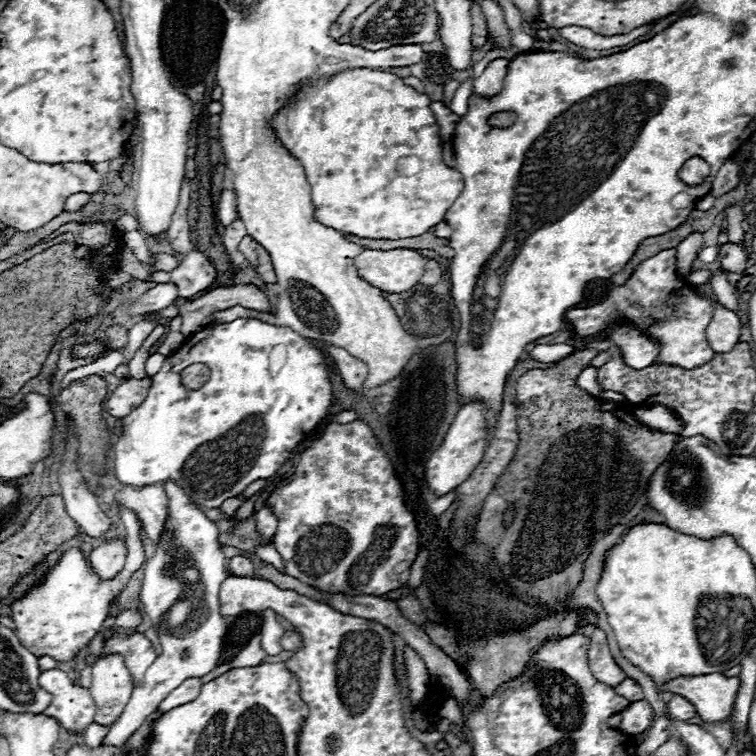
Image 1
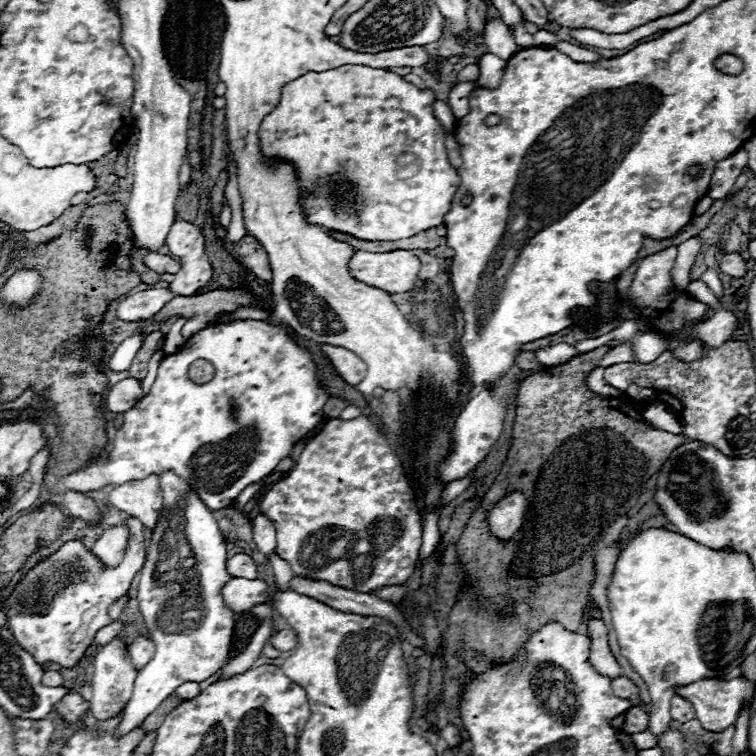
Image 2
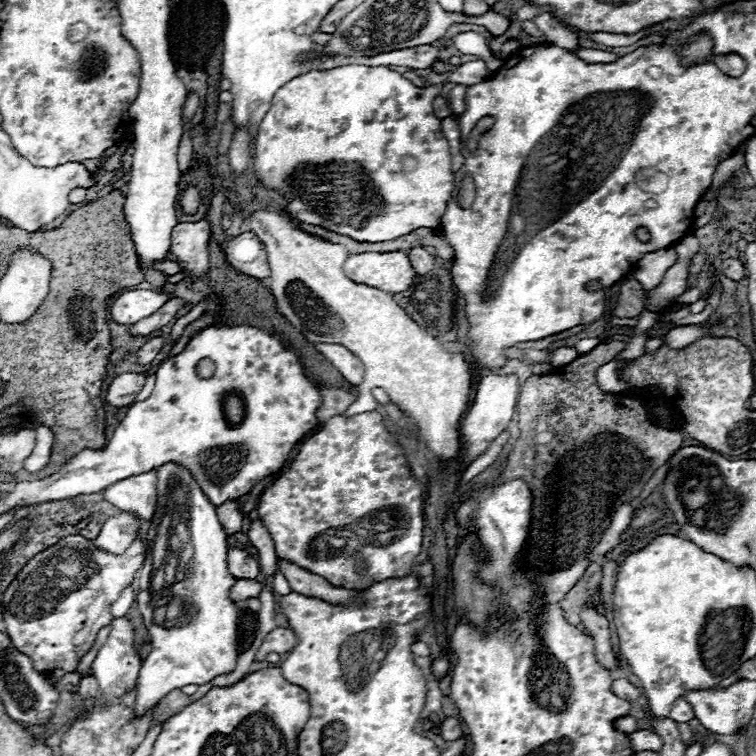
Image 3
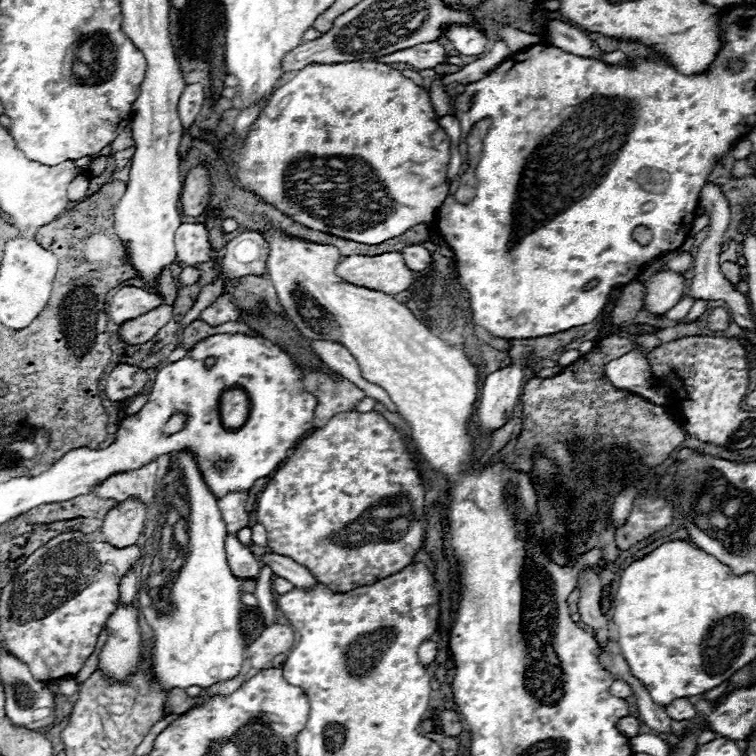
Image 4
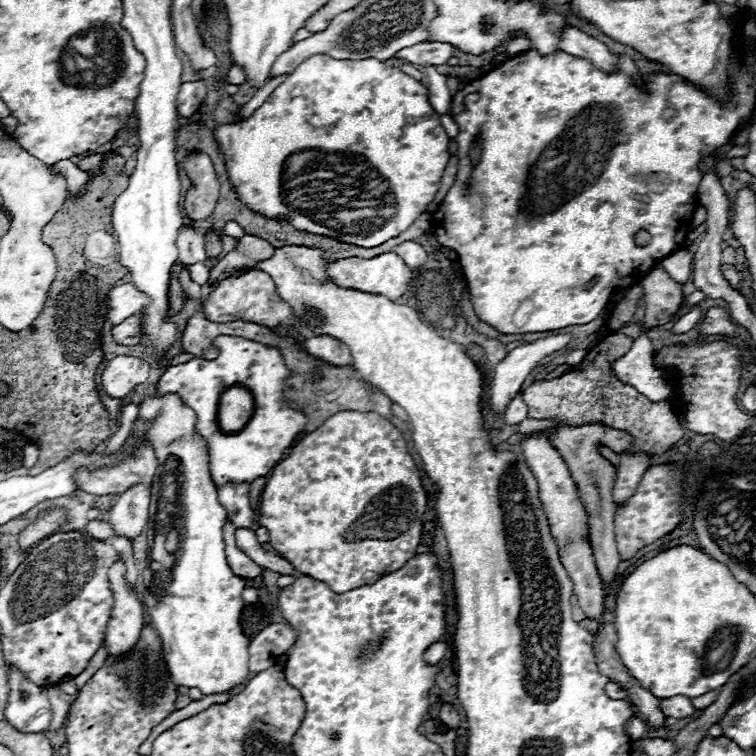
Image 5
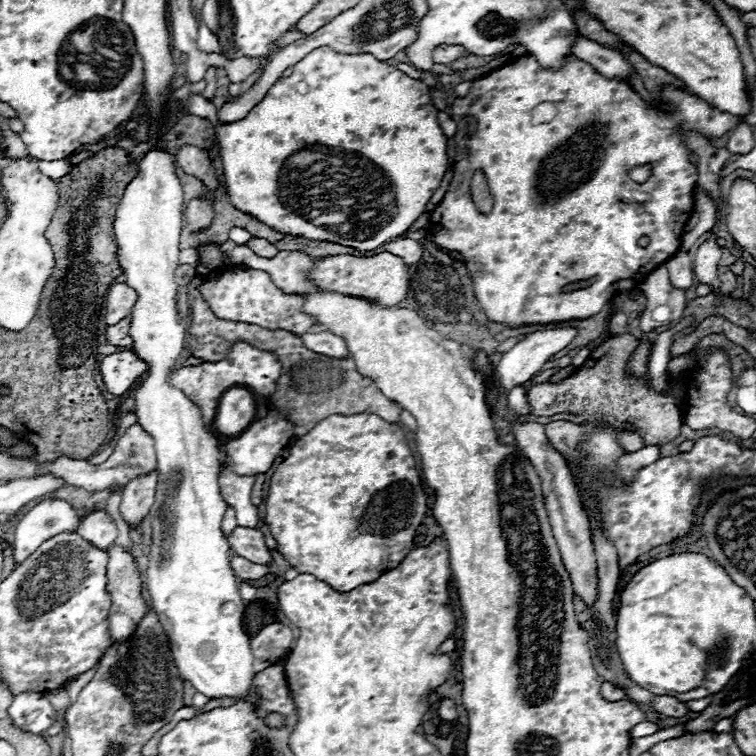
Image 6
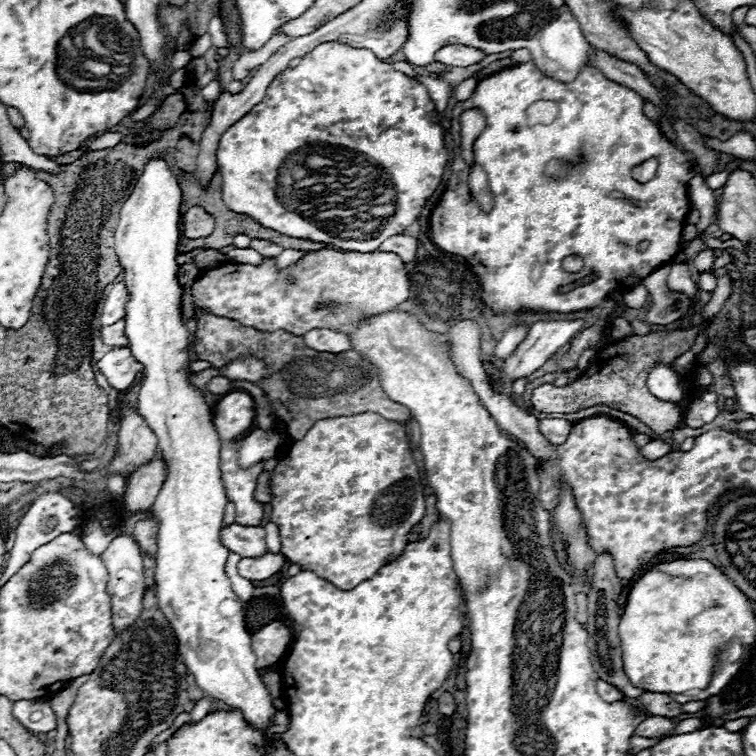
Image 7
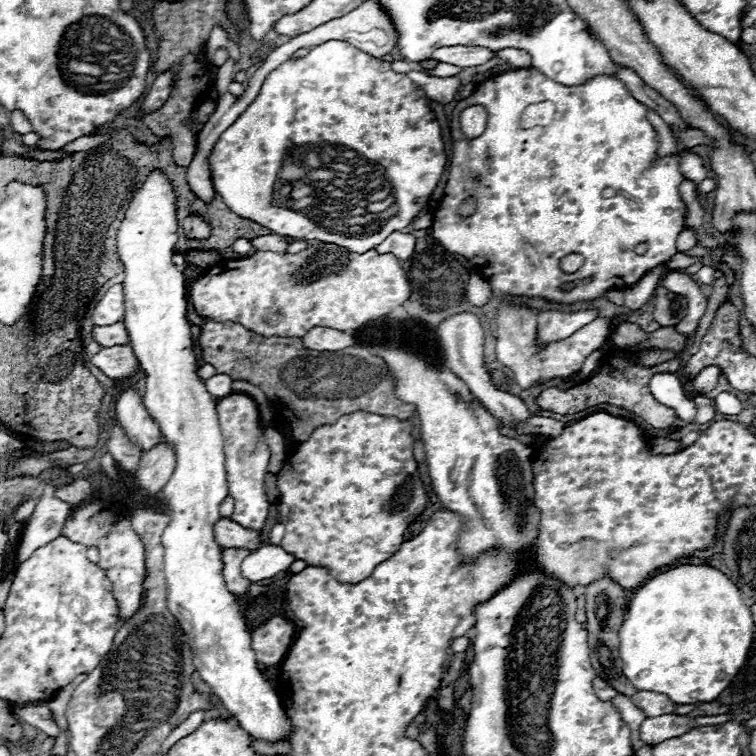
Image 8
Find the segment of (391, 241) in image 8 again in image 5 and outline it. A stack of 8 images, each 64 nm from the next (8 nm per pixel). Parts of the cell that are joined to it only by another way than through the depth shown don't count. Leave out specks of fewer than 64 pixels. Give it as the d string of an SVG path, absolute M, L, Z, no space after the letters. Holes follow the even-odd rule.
M404 242L404 244L396 246L394 252L396 252L396 254L406 262L406 266L410 266L410 268L418 268L418 266L422 266L422 264L428 260L426 250L424 250L418 242Z

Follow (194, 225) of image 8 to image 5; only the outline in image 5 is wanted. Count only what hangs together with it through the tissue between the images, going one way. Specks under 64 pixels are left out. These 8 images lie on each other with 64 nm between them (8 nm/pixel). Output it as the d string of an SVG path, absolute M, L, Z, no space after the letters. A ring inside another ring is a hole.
M190 154L184 162L184 170L192 182L192 188L182 200L182 210L190 220L204 220L212 214L218 200L214 166L206 154Z

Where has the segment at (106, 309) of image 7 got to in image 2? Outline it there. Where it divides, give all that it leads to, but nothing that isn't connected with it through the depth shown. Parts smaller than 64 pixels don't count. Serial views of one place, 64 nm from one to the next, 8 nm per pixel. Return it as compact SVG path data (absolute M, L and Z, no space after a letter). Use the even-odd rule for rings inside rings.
M152 288L152 290L144 290L144 292L136 292L130 294L128 298L124 298L118 308L116 308L116 316L120 320L126 322L138 322L138 320L146 320L152 318L154 314L158 314L176 294L170 288Z

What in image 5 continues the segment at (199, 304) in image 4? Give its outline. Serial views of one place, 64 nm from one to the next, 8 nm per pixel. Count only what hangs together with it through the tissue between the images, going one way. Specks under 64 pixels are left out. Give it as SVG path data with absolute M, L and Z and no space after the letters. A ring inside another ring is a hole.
M244 234L234 250L230 250L210 272L210 280L206 284L200 286L200 300L202 300L202 308L210 296L210 292L214 292L218 288L220 282L224 282L226 278L230 276L240 276L244 272L250 272L250 270L256 270L256 264L266 260L268 256L272 256L274 252L274 246L260 238L260 236L250 236L250 234Z

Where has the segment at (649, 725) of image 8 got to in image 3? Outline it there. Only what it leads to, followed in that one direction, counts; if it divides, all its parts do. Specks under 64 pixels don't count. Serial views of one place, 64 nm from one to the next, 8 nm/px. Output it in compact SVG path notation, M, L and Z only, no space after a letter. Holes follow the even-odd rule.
M632 716L618 718L618 720L614 722L614 726L616 726L616 730L620 730L620 732L624 732L624 734L632 734L632 732L636 732L636 718L632 718Z

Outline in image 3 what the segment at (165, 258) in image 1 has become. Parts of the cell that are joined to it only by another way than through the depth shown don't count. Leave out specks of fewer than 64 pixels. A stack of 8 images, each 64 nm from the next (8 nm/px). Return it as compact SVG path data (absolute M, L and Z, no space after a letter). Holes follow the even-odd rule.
M167 259L163 262L155 262L153 264L153 269L171 276L181 271L181 266L178 262L173 262Z

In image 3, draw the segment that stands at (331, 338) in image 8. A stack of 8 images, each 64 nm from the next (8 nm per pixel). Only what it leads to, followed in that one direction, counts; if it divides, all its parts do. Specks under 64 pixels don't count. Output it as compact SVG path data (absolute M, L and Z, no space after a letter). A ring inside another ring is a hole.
M316 344L316 350L324 354L330 364L352 384L358 386L364 380L364 366L362 362L344 346L340 344Z

